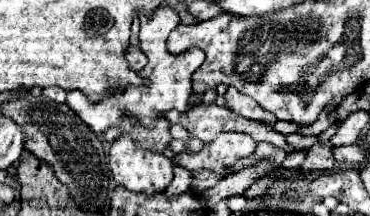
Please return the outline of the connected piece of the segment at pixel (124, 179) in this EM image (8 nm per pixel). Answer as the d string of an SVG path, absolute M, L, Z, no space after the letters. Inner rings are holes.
M128 135L118 139L116 143L112 143L110 153L108 153L108 163L110 163L110 169L112 169L112 177L124 189L128 189L132 193L144 193L144 195L162 193L162 191L166 191L166 187L172 183L172 177L174 177L174 173L172 173L174 165L166 155L138 149Z

